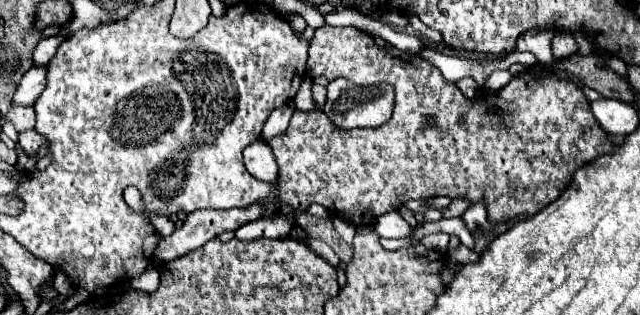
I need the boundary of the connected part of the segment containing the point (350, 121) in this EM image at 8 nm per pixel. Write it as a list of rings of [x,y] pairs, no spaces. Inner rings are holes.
[[[336,79],[328,83],[328,101],[324,105],[324,113],[340,129],[384,125],[386,121],[390,121],[392,109],[394,109],[394,87],[388,83],[380,83],[372,87],[360,87],[346,79]]]

